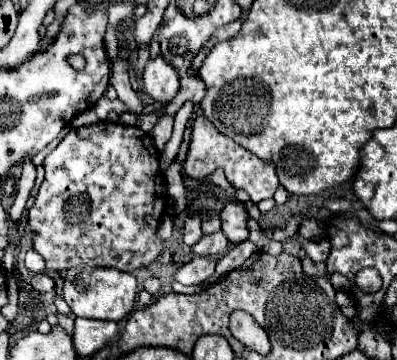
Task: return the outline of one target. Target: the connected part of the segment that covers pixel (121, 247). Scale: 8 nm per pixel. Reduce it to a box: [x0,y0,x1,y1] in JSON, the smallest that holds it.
[29,122,165,272]

